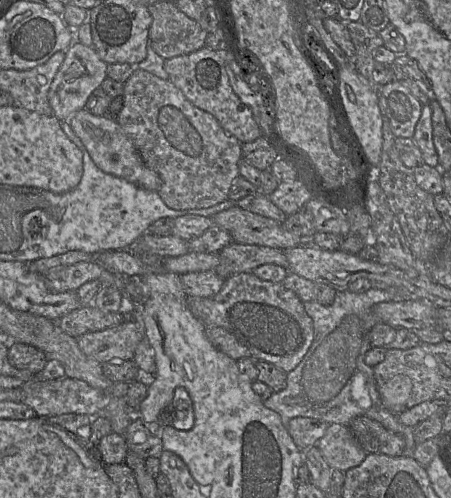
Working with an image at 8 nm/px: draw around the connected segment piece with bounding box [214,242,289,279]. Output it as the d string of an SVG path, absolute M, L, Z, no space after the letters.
M232 242L220 252L220 262L214 272L226 279L230 276L252 272L264 264L276 264L288 269L288 260L283 250L266 246Z

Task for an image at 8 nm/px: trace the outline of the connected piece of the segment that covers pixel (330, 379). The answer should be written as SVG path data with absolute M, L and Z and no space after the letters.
M372 287L364 293L352 293L349 290L336 292L335 300L330 306L324 306L317 301L304 302L304 308L313 321L313 342L301 360L301 362L286 374L286 387L263 401L266 408L275 411L281 417L283 426L287 429L289 422L296 417L313 418L330 424L346 425L356 417L365 416L381 423L385 428L402 436L405 439L405 450L402 456L411 456L416 448L413 428L403 425L398 415L387 410L381 401L373 367L365 363L365 355L372 348L370 343L370 331L380 323L373 313L373 307L382 302L397 299L398 289L388 287L386 289Z

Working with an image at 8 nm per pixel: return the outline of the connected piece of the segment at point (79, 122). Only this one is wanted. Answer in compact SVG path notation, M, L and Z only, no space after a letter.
M84 108L73 114L68 122L83 142L93 162L103 172L123 178L147 190L160 190L161 178L144 164L133 142L122 130L116 118L108 115L96 116Z

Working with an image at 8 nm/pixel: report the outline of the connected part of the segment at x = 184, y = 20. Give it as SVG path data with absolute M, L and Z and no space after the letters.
M156 1L147 7L152 16L149 43L159 56L166 60L205 46L208 32L181 12L175 2Z

